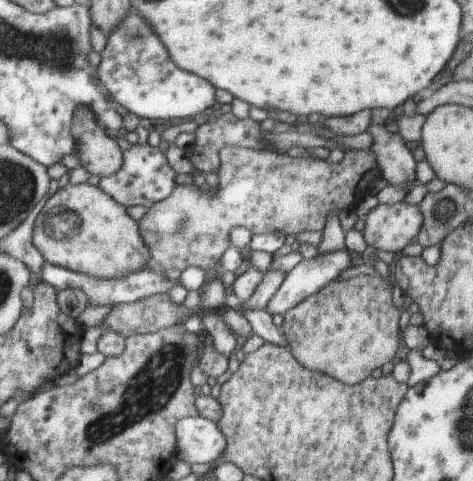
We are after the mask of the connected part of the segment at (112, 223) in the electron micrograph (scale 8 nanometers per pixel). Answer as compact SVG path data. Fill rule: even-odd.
M88 183L68 184L54 193L39 213L32 242L45 260L52 265L59 265L96 278L124 278L132 272L145 269L150 260L150 250L142 240L138 222L132 220L126 208L116 200L112 200L102 188Z

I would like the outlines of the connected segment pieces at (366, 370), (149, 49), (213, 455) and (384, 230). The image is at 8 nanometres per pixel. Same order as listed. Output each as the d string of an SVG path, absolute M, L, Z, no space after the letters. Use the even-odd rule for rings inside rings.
M366 274L334 281L316 294L312 294L284 317L281 329L291 354L306 368L320 370L344 384L358 384L371 377L376 368L396 361L400 344L402 309L392 300L393 287L387 278ZM362 354L366 362L362 366Z
M133 9L126 15L126 18L112 30L112 34L107 36L107 44L101 53L101 62L98 66L98 77L102 80L104 89L114 98L115 103L119 107L124 107L138 117L152 120L182 120L182 118L192 118L200 112L206 110L214 104L216 100L216 90L210 82L206 82L204 78L186 72L174 63L170 58L169 50L164 48L164 44L158 40L158 36L154 34L152 26L136 13Z
M184 418L177 424L178 457L186 463L212 464L226 450L226 438L218 424L203 418Z
M404 201L396 204L379 204L365 218L364 240L368 246L400 255L412 239L417 239L424 216L418 204Z

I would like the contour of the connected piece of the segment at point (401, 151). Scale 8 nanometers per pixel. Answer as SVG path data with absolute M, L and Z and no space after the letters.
M371 123L367 132L372 136L371 150L388 185L408 186L410 192L418 181L417 162L408 142L399 132L388 132L386 124Z

